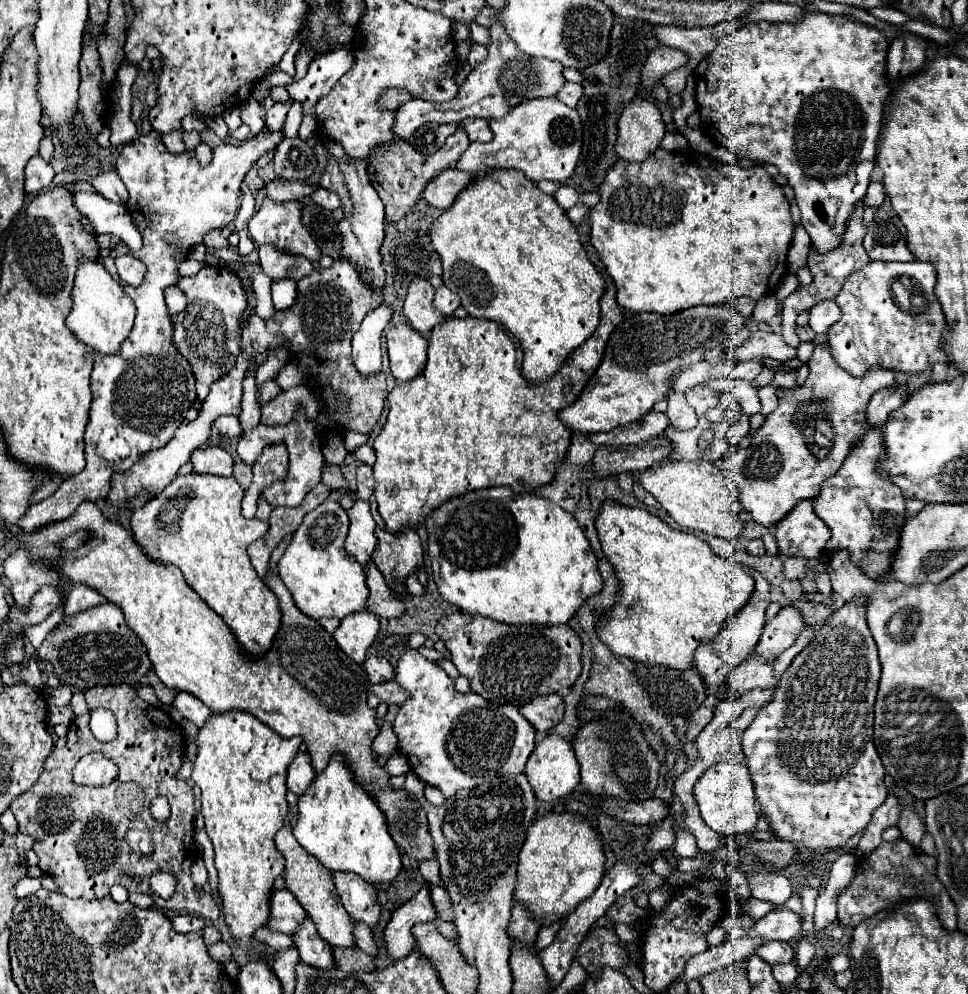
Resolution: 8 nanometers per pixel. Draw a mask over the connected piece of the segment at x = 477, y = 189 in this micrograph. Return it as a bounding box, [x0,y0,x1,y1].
[431,171,605,385]

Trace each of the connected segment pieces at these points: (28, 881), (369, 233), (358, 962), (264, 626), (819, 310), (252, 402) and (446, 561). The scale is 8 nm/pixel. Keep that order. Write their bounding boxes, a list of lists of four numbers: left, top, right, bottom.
[[14,877,40,898],[325,139,385,291],[333,947,375,973],[131,473,281,659],[809,299,839,335],[239,373,261,431],[425,487,603,625]]

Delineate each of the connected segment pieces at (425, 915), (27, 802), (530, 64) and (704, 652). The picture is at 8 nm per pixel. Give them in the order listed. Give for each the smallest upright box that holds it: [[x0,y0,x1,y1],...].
[[385,885,437,961],[11,685,219,921],[393,25,565,141],[695,571,771,693]]

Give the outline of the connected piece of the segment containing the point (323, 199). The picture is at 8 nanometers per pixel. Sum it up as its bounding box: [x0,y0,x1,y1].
[311,187,339,211]

